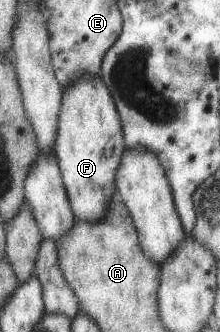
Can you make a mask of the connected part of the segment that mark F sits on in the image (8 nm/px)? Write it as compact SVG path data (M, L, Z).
M82 76L70 87L62 88L62 99L58 118L57 136L53 155L56 158L60 177L67 200L76 221L87 224L101 222L106 215L110 202L116 196L115 171L119 167L119 159L126 149L121 122L109 91L97 76Z

